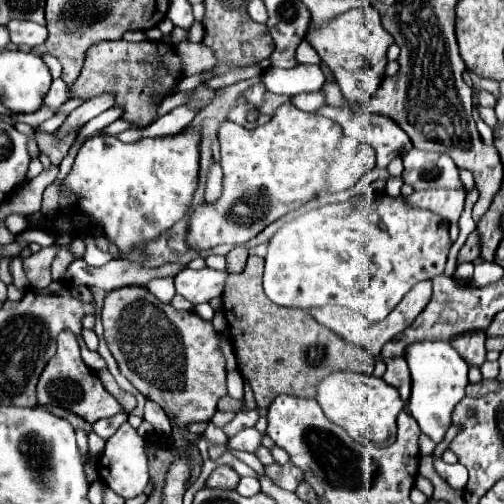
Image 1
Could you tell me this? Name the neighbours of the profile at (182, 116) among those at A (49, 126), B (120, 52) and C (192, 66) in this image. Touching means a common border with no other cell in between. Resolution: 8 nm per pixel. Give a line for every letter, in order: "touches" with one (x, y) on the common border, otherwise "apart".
A: apart
B: touches (144, 126)
C: apart

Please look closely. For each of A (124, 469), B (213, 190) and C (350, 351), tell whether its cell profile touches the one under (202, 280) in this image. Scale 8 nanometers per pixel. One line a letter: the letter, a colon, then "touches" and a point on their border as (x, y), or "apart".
A: apart
B: apart
C: touches (224, 284)

